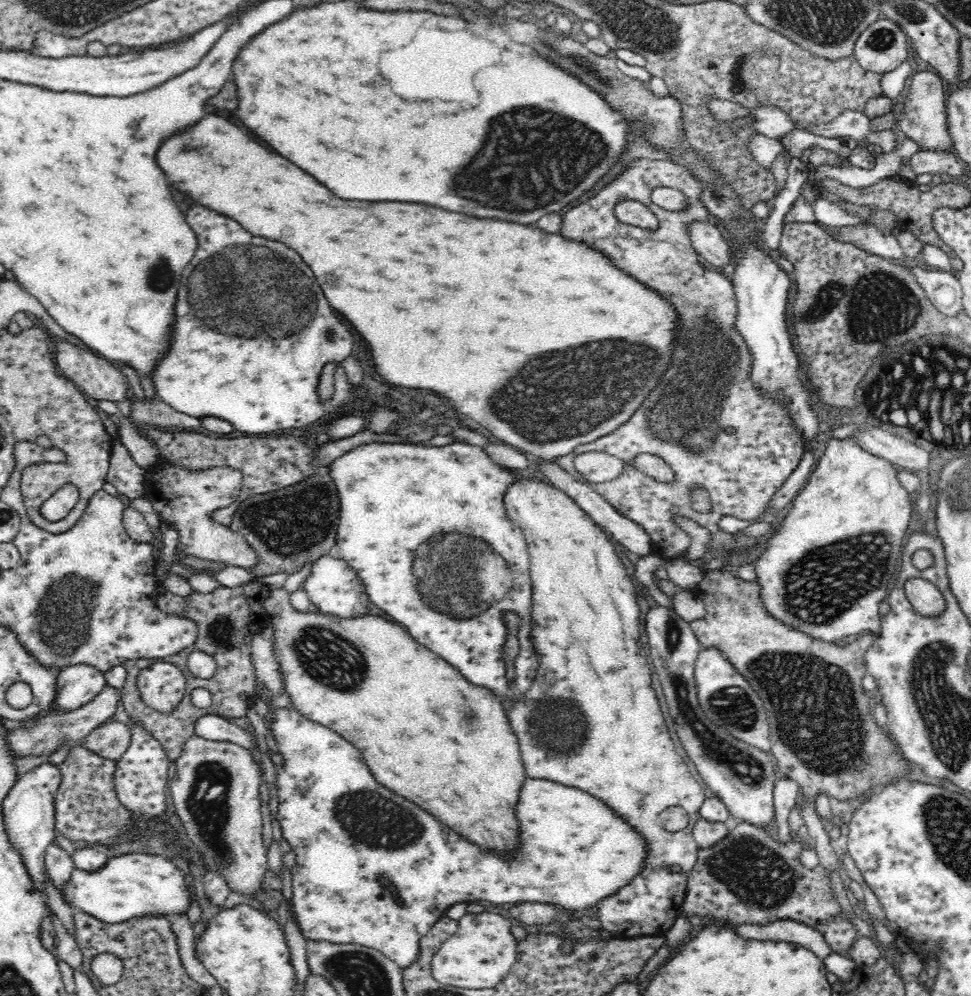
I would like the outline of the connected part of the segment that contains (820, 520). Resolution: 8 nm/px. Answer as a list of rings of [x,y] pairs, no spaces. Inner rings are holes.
[[[828,439],[824,442],[826,450],[820,456],[818,465],[811,474],[808,474],[804,488],[801,488],[797,496],[793,498],[790,504],[790,510],[785,516],[779,516],[772,525],[772,530],[762,539],[766,544],[762,553],[756,557],[753,563],[756,573],[756,583],[760,585],[760,600],[766,608],[768,615],[772,614],[777,621],[792,626],[794,630],[800,630],[812,638],[824,642],[836,642],[842,640],[846,636],[854,636],[854,634],[862,634],[866,630],[878,630],[880,628],[880,614],[878,606],[880,602],[885,602],[888,592],[888,584],[896,572],[898,566],[898,558],[902,552],[902,544],[904,544],[904,536],[910,524],[910,515],[912,513],[911,493],[909,493],[902,485],[902,482],[896,478],[897,466],[890,461],[884,460],[879,456],[874,456],[868,451],[864,451],[862,447],[858,447],[856,443],[852,443],[850,439]],[[816,546],[868,546],[870,548],[816,548]]]

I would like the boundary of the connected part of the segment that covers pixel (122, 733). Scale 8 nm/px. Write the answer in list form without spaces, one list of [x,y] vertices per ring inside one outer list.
[[[106,722],[94,729],[84,739],[84,747],[90,749],[96,755],[112,760],[120,760],[130,747],[132,732],[122,722]]]

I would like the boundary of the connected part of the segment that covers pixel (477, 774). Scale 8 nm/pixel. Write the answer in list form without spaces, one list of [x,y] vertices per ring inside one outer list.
[[[283,588],[270,589],[266,609],[270,612],[270,624],[272,630],[272,647],[274,647],[274,655],[276,661],[280,665],[280,675],[284,681],[284,692],[286,698],[290,699],[293,709],[304,717],[316,722],[317,724],[326,726],[339,736],[342,736],[347,742],[356,746],[366,765],[376,782],[384,784],[386,788],[394,790],[396,794],[420,804],[424,810],[432,812],[440,822],[444,822],[446,826],[450,826],[452,830],[456,830],[458,834],[466,836],[470,842],[486,848],[486,850],[514,850],[518,844],[518,820],[516,820],[516,812],[514,806],[518,802],[518,792],[522,788],[522,782],[526,780],[524,776],[524,766],[520,760],[520,752],[518,752],[518,742],[516,736],[512,734],[508,724],[507,712],[504,712],[504,706],[494,691],[482,686],[472,686],[464,674],[460,674],[456,668],[452,668],[446,660],[442,660],[440,656],[436,656],[434,652],[430,652],[428,648],[424,648],[422,644],[416,644],[408,631],[404,630],[402,625],[394,624],[387,618],[374,616],[366,612],[362,616],[352,616],[352,618],[342,618],[341,616],[328,615],[327,612],[298,612],[289,602],[289,593]]]

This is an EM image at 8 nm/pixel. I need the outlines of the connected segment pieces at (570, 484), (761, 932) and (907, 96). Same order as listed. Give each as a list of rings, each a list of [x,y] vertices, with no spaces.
[[[542,461],[538,464],[538,469],[546,475],[546,478],[550,480],[551,484],[555,487],[559,487],[561,491],[564,491],[569,498],[572,498],[577,505],[587,512],[592,520],[601,528],[605,528],[608,532],[612,533],[613,538],[626,546],[634,554],[641,556],[648,556],[653,554],[653,544],[651,543],[650,535],[640,526],[637,522],[626,518],[622,513],[619,513],[612,505],[604,501],[604,498],[598,493],[592,490],[592,487],[587,483],[578,482],[570,473],[560,468],[555,462],[548,463]]]
[[[775,920],[765,925],[736,925],[732,928],[732,933],[750,940],[794,943],[806,947],[822,960],[833,953],[818,930],[794,920]]]
[[[917,70],[912,75],[910,88],[904,90],[900,98],[902,102],[902,112],[898,126],[906,134],[907,138],[916,141],[918,151],[940,151],[940,153],[950,153],[951,140],[946,131],[946,103],[944,103],[944,84],[934,72]]]

